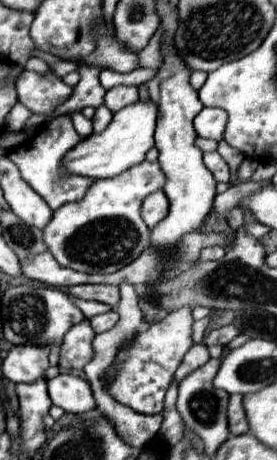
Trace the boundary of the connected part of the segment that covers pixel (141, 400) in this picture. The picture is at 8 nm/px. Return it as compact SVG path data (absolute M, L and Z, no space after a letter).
M183 306L181 310L171 312L163 320L151 324L147 332L139 334L129 350L117 353L108 370L117 373L111 378L107 391L121 404L133 408L139 414L159 414L163 410L165 392L173 380L177 366L181 364L187 350L193 346L193 316L191 306Z

